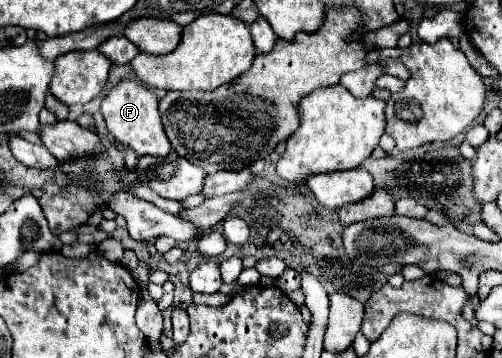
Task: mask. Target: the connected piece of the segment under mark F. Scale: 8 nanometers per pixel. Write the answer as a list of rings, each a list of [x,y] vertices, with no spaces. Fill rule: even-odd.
[[[123,79],[115,87],[109,89],[101,103],[101,113],[107,123],[107,131],[123,145],[131,147],[139,155],[167,155],[171,151],[171,143],[165,135],[163,123],[161,123],[161,113],[159,113],[159,97],[147,89],[145,85]]]

